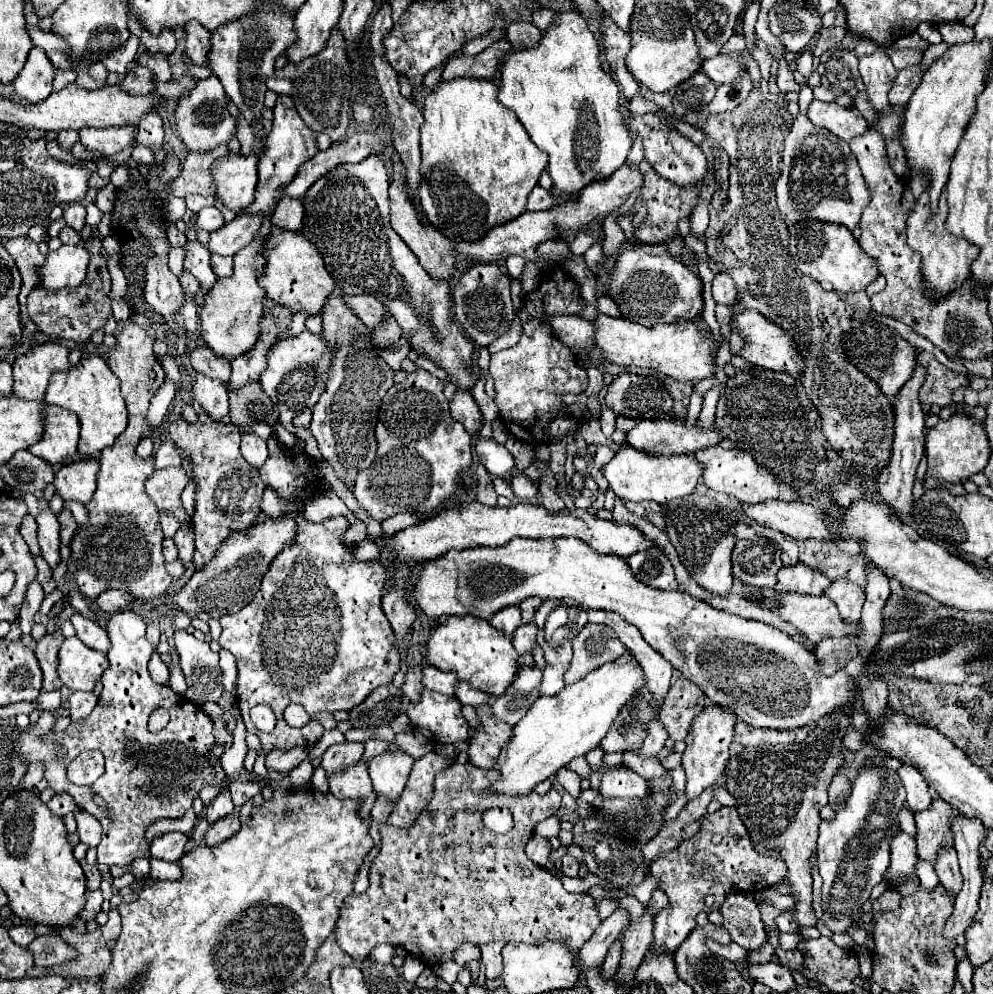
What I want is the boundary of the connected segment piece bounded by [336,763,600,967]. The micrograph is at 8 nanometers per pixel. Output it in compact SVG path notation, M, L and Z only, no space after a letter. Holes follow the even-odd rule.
M454 763L452 767L448 767L446 771L442 771L442 773L436 777L434 797L432 797L430 805L424 809L424 813L416 819L416 823L414 823L412 827L398 829L398 827L392 827L392 825L386 825L386 823L380 825L382 847L380 847L380 853L378 853L378 857L374 859L374 863L372 863L372 867L370 867L370 873L368 873L370 887L366 889L366 893L362 893L362 895L350 895L350 897L344 901L344 905L342 905L342 909L340 909L340 919L338 919L338 923L336 923L336 939L338 939L340 947L342 947L348 955L352 955L352 959L366 959L368 953L370 953L376 945L380 945L380 943L390 943L390 945L394 945L394 947L406 949L412 957L416 957L418 961L422 961L424 967L438 967L438 965L442 965L442 963L452 961L452 955L454 955L456 947L458 947L460 943L466 943L466 941L468 941L468 943L474 943L476 947L480 947L480 945L486 945L486 943L492 943L492 941L537 944L546 940L546 937L548 937L548 939L553 941L564 941L572 951L580 951L582 945L594 935L596 927L600 925L600 917L598 917L598 913L596 913L596 909L594 909L594 899L592 899L590 895L586 895L586 893L584 893L584 895L578 895L578 893L568 893L568 891L564 891L562 883L560 883L550 871L546 871L546 869L534 865L534 863L524 855L524 845L526 845L526 841L534 835L534 827L536 827L540 821L544 821L544 819L556 815L556 811L560 809L560 793L558 793L554 787L552 787L546 795L538 795L538 793L534 793L534 791L528 793L528 795L518 795L518 797L492 793L492 785L494 785L494 781L498 781L498 777L500 777L500 771L498 771L498 769L482 771L482 769L478 769L476 765L472 765L472 763ZM490 807L506 807L506 809L510 809L510 813L514 813L514 827L512 827L508 833L498 835L498 833L494 833L494 831L490 831L490 829L484 827L484 823L482 823L482 813L484 813L486 809L490 809Z

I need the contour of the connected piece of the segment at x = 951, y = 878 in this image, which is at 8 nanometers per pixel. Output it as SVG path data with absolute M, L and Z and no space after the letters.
M942 845L936 853L936 863L934 863L934 871L940 879L940 883L952 891L958 893L960 891L960 883L962 883L962 875L958 869L958 857L952 845Z

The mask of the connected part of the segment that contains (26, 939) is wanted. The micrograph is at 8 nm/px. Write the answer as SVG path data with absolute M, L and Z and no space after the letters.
M30 923L12 925L12 927L8 929L8 933L10 933L12 941L14 941L14 943L18 943L18 945L22 945L22 947L28 947L28 945L30 945L30 943L36 939L34 925L30 925Z

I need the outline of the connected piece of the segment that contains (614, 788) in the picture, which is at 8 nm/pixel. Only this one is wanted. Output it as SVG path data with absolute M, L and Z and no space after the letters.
M612 767L604 773L600 783L602 797L628 797L628 799L642 799L648 793L648 781L640 777L630 767Z

